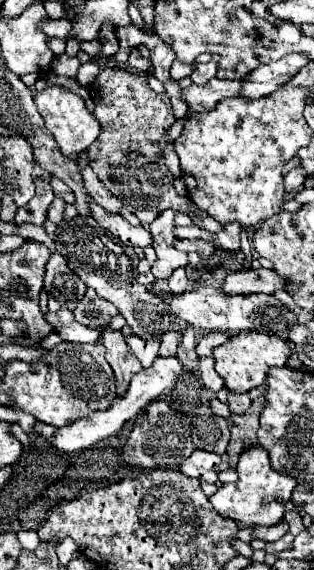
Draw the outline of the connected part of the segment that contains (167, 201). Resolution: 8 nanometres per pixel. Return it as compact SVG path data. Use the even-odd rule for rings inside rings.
M125 68L101 70L89 86L89 96L95 102L93 112L101 122L101 134L85 154L107 190L143 224L153 222L167 208L187 210L189 200L175 194L173 174L167 170L163 150L159 146L161 136L175 122L169 96L153 92L143 74L133 74Z

